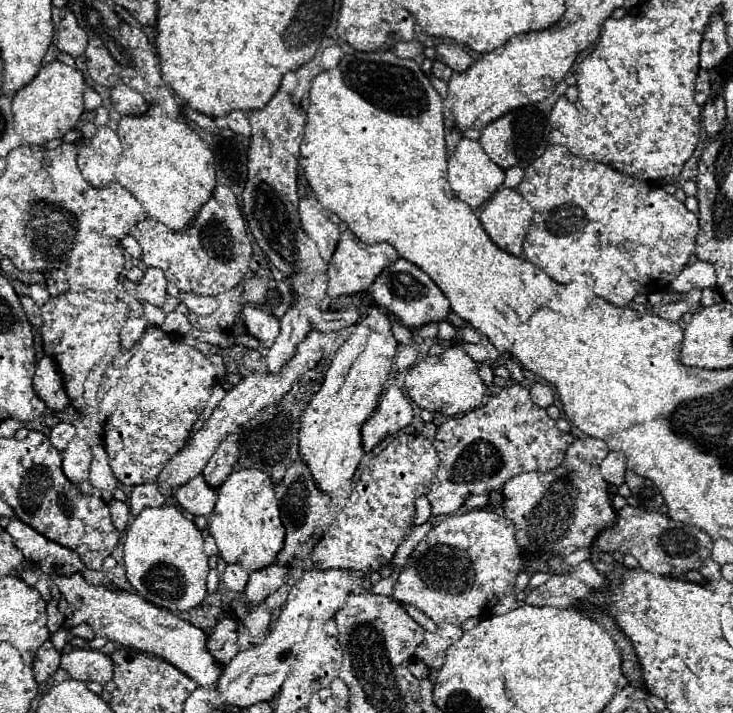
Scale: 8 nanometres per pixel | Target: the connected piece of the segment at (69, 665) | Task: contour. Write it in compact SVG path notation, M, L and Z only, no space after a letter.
M71 650L61 654L61 668L67 670L75 680L105 684L113 676L113 662L109 654L99 650Z

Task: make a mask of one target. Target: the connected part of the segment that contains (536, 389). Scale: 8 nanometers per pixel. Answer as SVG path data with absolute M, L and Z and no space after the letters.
M535 382L531 386L531 400L541 406L547 408L553 402L553 388L547 382Z

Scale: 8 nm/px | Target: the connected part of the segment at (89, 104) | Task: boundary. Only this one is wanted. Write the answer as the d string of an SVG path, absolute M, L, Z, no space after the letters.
M87 86L87 88L83 90L83 100L85 100L85 110L87 110L87 112L93 112L93 110L97 110L97 108L101 106L101 96L99 96L99 92L97 92L95 88L91 88L91 86Z

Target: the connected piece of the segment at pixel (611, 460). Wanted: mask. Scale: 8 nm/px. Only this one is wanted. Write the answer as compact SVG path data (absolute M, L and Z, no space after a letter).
M611 450L605 460L601 462L601 476L615 486L621 486L625 482L625 472L627 472L627 458L623 452Z

